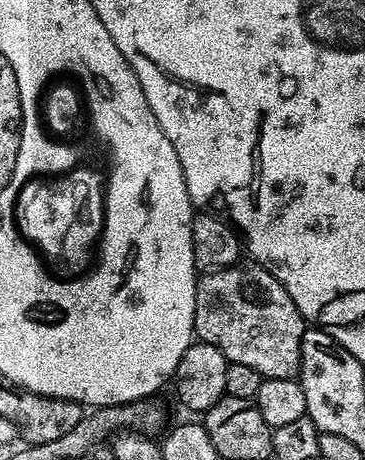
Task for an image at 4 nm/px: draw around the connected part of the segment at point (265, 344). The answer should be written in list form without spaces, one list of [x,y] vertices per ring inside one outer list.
[[[234,263],[223,269],[212,269],[196,280],[194,336],[220,349],[230,364],[245,363],[245,367],[253,367],[253,371],[260,373],[264,379],[298,378],[301,363],[299,348],[305,328],[303,316],[297,311],[283,282],[277,280],[270,269],[265,269],[258,263],[243,264]]]

